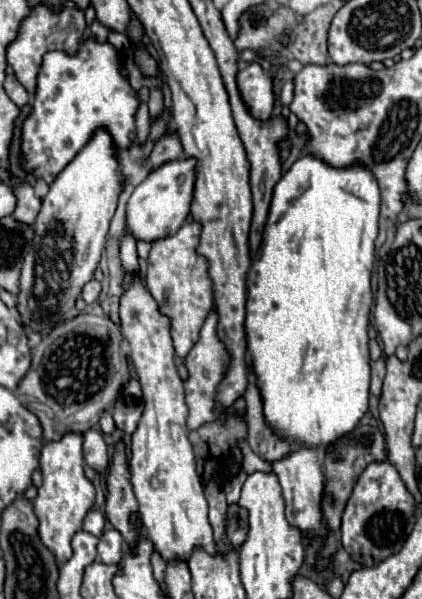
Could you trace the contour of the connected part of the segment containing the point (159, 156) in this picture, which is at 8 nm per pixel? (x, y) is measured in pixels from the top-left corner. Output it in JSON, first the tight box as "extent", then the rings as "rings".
{"extent":[146,133,182,169],"rings":[[[176,133],[172,135],[164,135],[160,137],[160,141],[156,141],[150,157],[146,159],[146,169],[158,169],[160,165],[168,163],[168,161],[176,161],[182,157],[182,145],[180,145],[180,139]]]}

